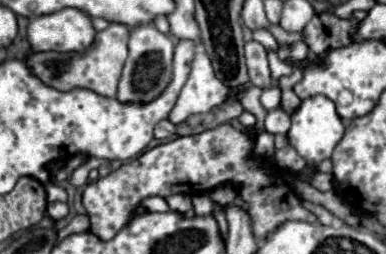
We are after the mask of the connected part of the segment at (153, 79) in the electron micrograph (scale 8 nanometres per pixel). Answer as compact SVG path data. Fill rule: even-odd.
M137 25L129 37L129 57L119 81L117 99L121 103L151 103L165 91L173 75L173 39L157 31L153 25Z

